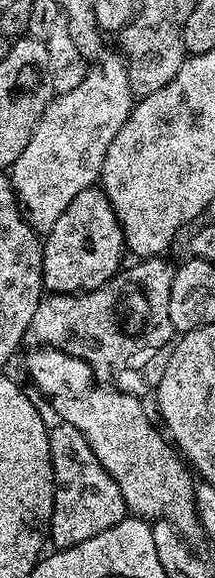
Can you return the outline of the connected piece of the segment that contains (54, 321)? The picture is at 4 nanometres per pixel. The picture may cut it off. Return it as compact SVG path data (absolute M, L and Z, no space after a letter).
M162 256L148 257L146 259L136 260L136 265L120 268L114 277L111 277L103 286L97 287L95 290L89 290L82 293L53 293L48 292L43 300L39 302L37 311L33 311L33 319L29 319L29 327L27 328L26 344L31 347L46 347L48 349L63 349L69 355L80 357L87 365L90 376L95 377L100 386L120 389L123 393L132 393L134 397L142 398L143 393L150 394L161 383L161 375L165 375L165 367L169 363L169 355L174 349L177 340L177 330L173 327L173 319L169 319L169 295L173 287L173 279L175 278L176 266L170 265L169 262L163 261Z

